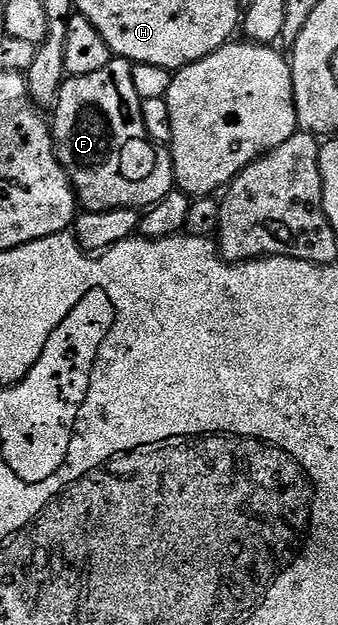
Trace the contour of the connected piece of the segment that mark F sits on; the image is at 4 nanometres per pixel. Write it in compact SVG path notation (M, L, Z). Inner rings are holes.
M114 59L102 67L102 71L94 71L94 75L82 75L81 77L68 77L62 88L60 88L60 97L54 106L55 117L51 120L52 140L56 144L56 157L60 160L60 165L68 173L72 181L72 189L76 193L76 199L81 210L93 213L94 211L114 211L115 209L139 209L141 211L153 207L176 185L176 172L172 162L172 150L168 147L161 147L155 141L150 139L146 131L146 123L142 123L142 101L138 91L134 91L134 75L132 74L133 62L123 59Z

